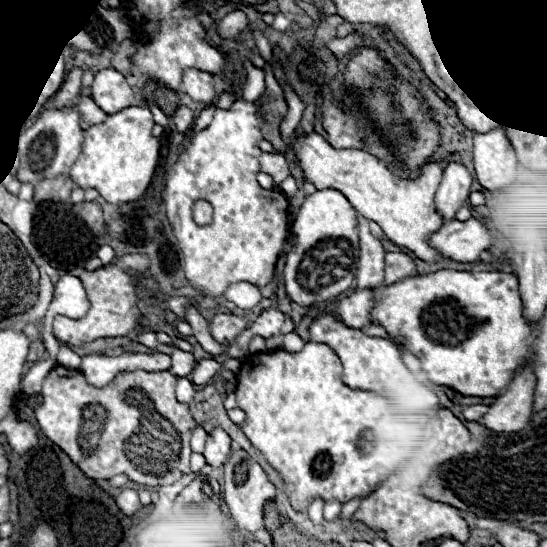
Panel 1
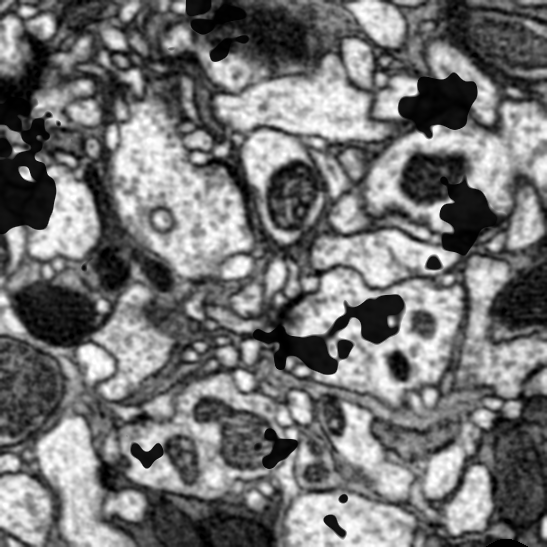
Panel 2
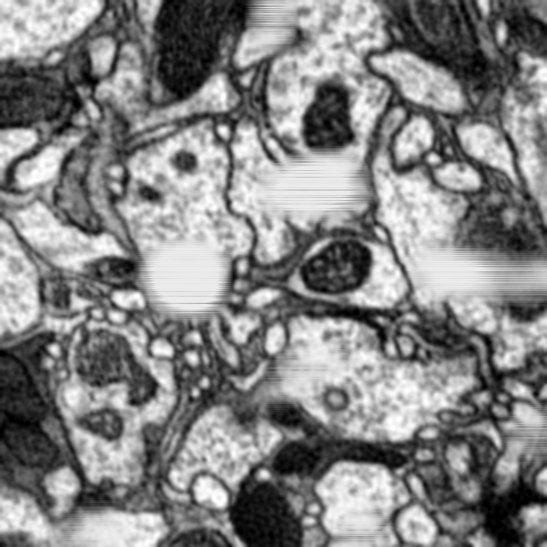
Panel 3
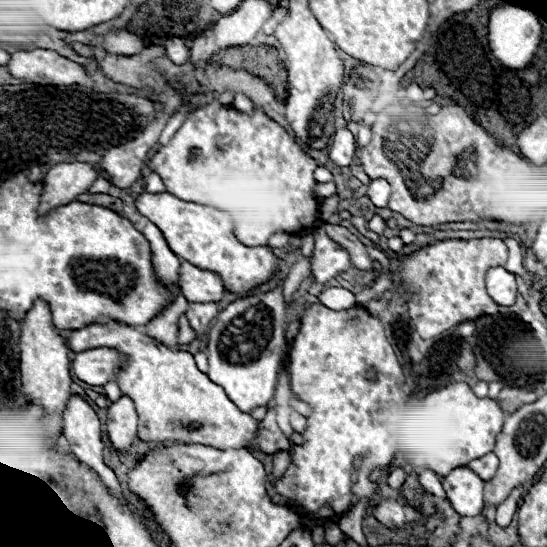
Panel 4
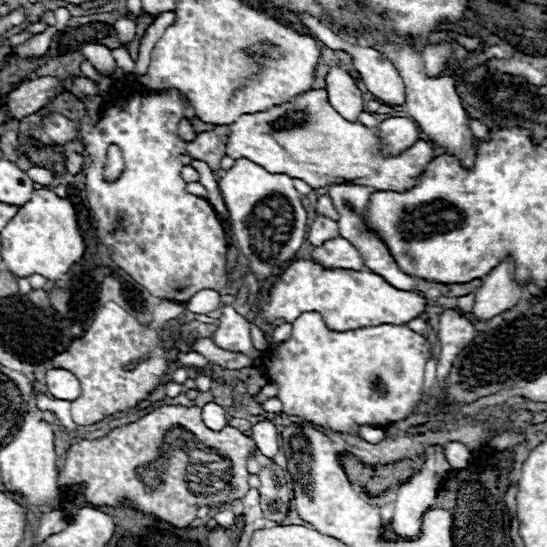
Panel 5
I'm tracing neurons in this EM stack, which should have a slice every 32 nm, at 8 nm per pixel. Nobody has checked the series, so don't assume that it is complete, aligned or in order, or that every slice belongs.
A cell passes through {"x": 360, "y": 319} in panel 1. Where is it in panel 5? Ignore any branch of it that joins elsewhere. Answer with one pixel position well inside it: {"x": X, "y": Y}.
{"x": 339, "y": 253}

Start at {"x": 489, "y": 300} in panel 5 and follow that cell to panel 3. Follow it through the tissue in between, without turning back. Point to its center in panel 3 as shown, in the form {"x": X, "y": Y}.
{"x": 253, "y": 44}

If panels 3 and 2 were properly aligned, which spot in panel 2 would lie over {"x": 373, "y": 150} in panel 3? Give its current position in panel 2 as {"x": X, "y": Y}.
{"x": 399, "y": 134}

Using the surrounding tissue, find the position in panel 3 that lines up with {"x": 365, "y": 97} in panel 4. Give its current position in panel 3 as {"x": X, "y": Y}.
{"x": 76, "y": 304}

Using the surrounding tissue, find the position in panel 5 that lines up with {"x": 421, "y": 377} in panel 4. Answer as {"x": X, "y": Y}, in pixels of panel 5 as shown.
{"x": 95, "y": 269}

